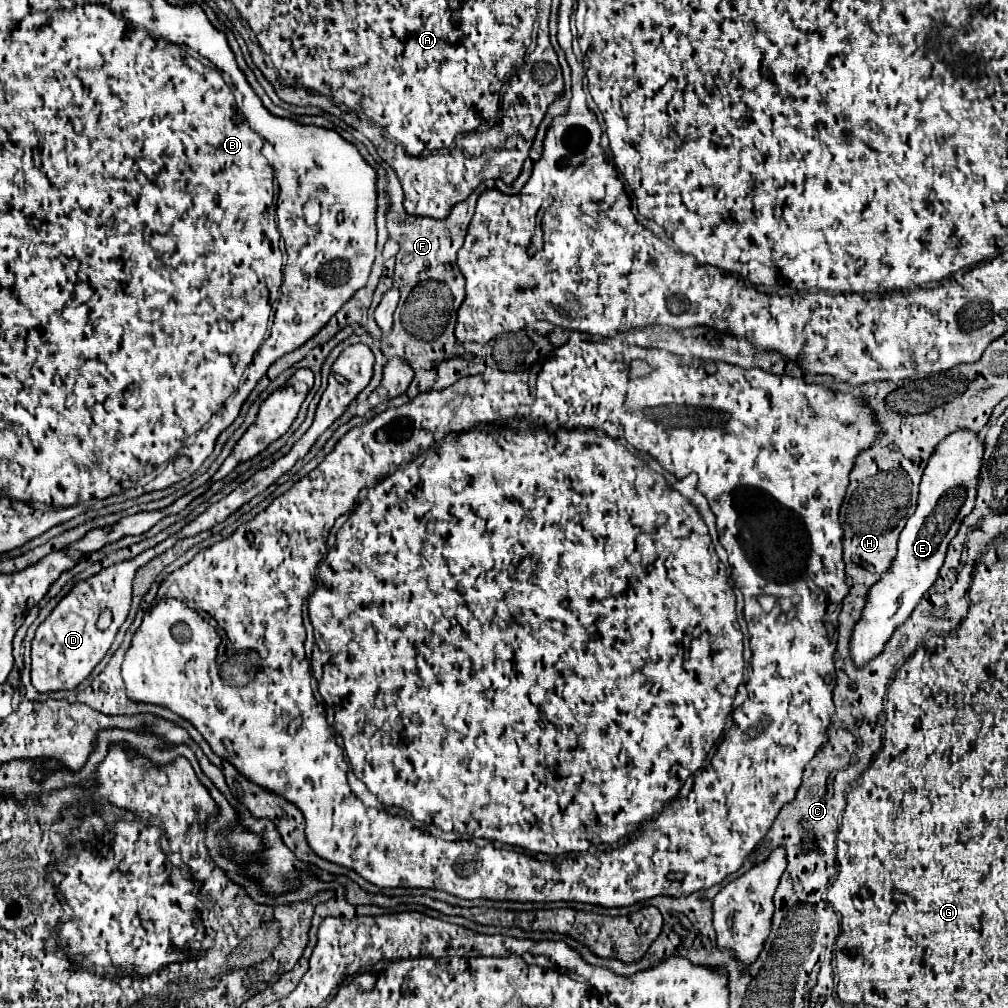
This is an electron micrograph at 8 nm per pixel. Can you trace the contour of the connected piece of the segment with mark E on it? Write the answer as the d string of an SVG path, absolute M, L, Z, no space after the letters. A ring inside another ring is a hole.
M958 430L944 438L938 444L936 452L930 456L920 482L918 508L908 518L900 534L898 554L890 562L888 570L880 576L880 580L868 588L862 616L850 634L850 658L856 668L864 668L884 650L894 630L908 620L910 612L918 606L924 592L928 592L928 588L938 578L938 570L944 564L950 540L958 532L962 518L968 516L974 506L982 452L984 444L976 434Z

